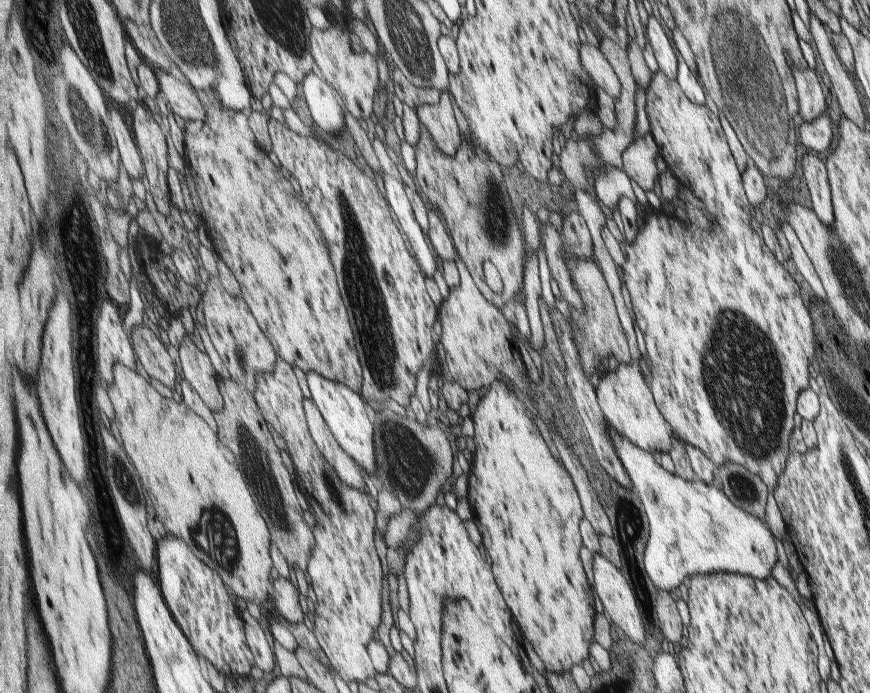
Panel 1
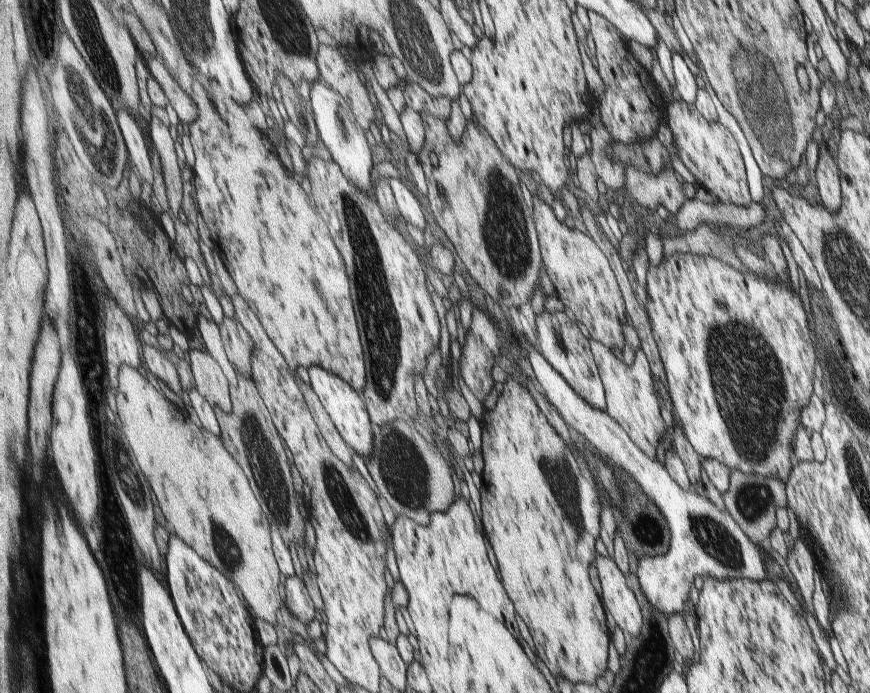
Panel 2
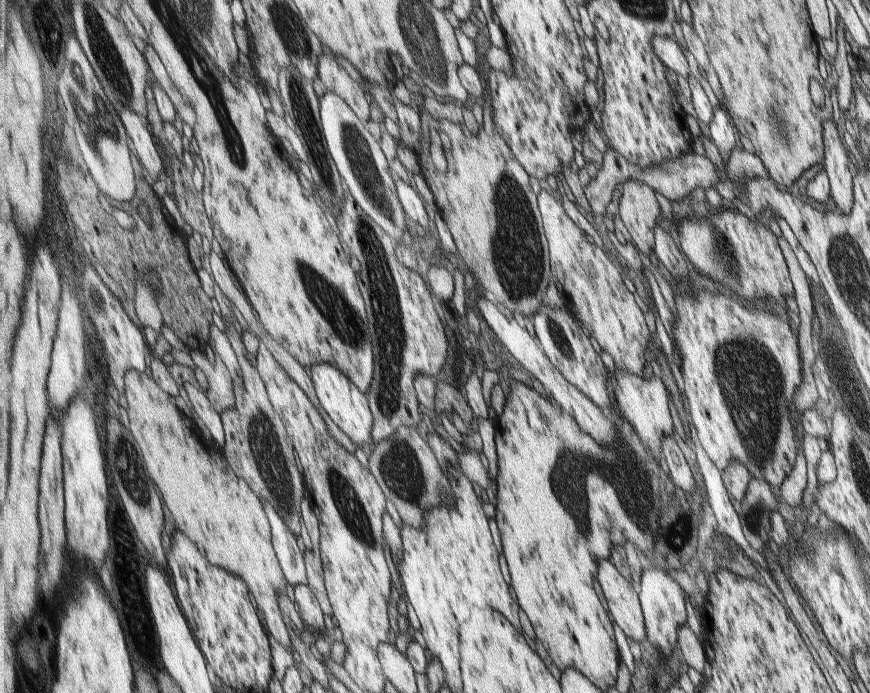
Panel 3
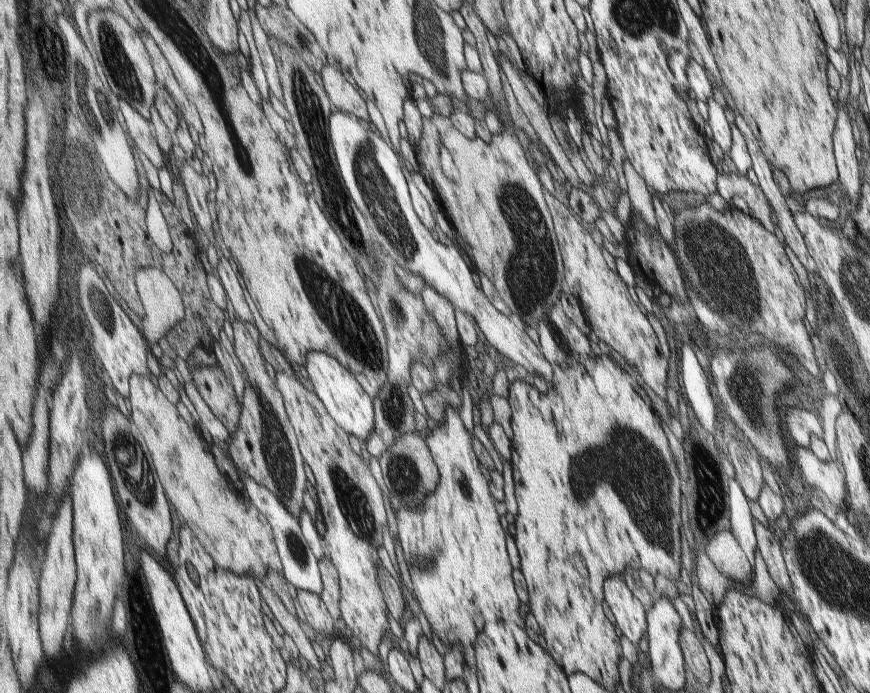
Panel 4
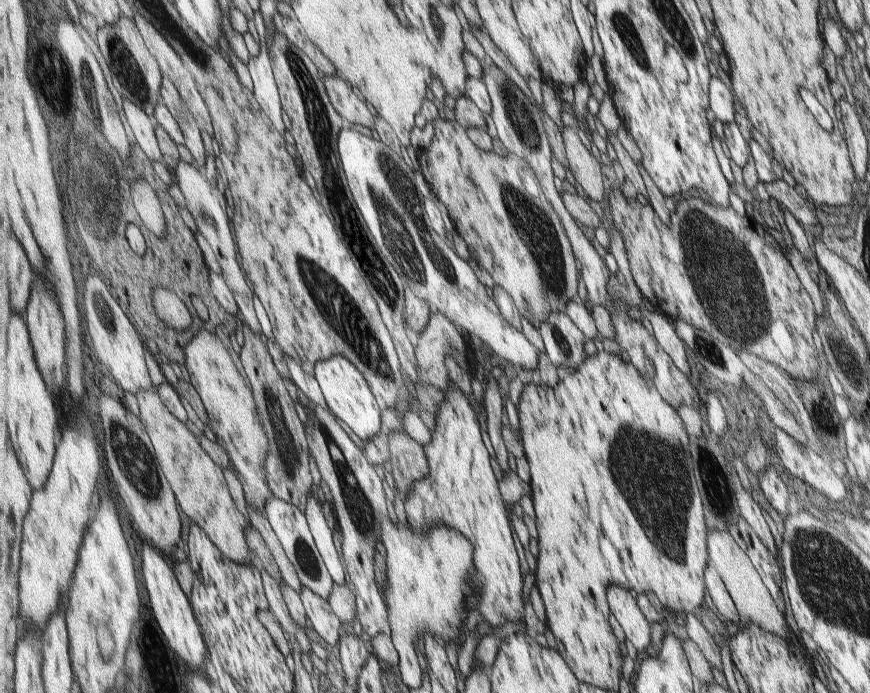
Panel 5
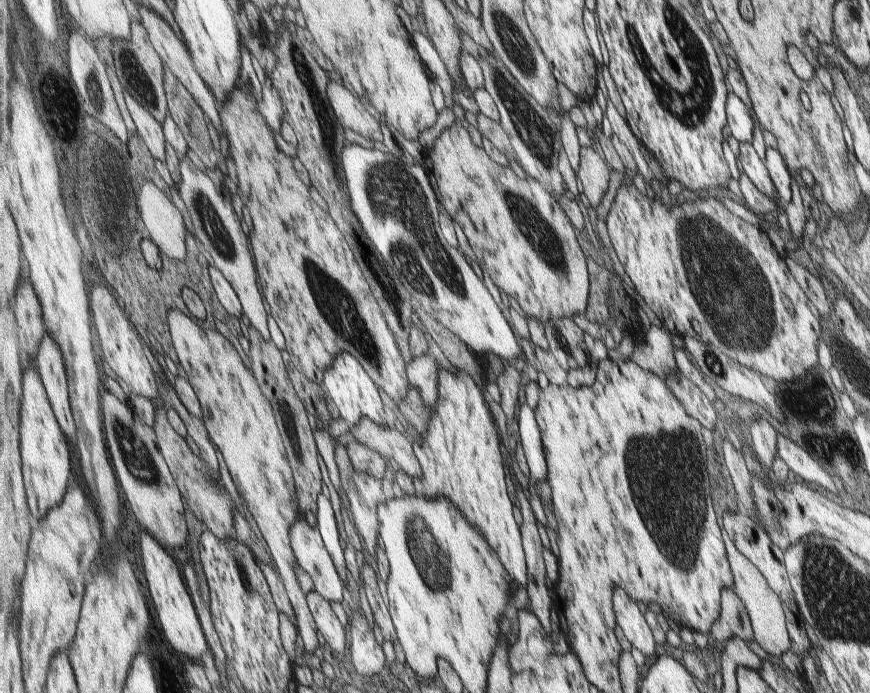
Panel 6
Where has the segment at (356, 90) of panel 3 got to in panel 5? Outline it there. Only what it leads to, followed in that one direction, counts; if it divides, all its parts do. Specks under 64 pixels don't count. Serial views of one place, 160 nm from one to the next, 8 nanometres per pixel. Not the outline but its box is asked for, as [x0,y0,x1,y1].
[325,76,375,128]

